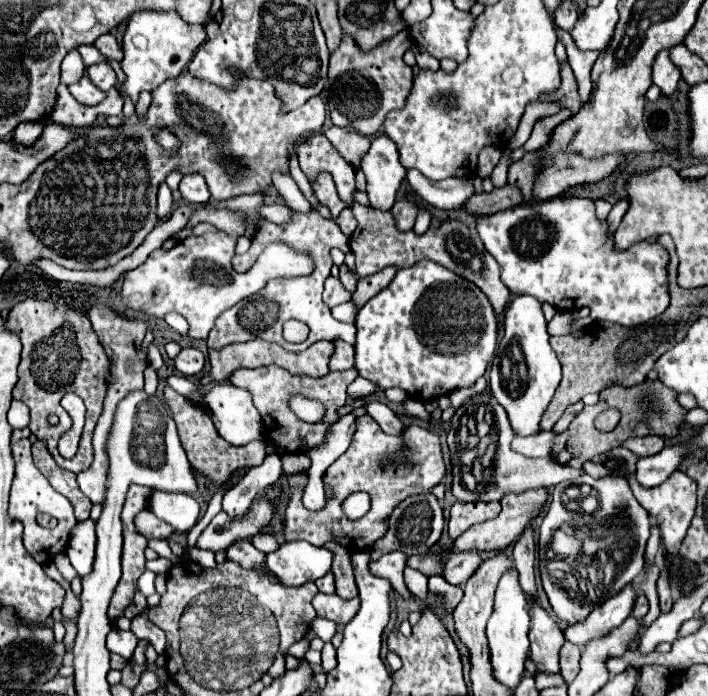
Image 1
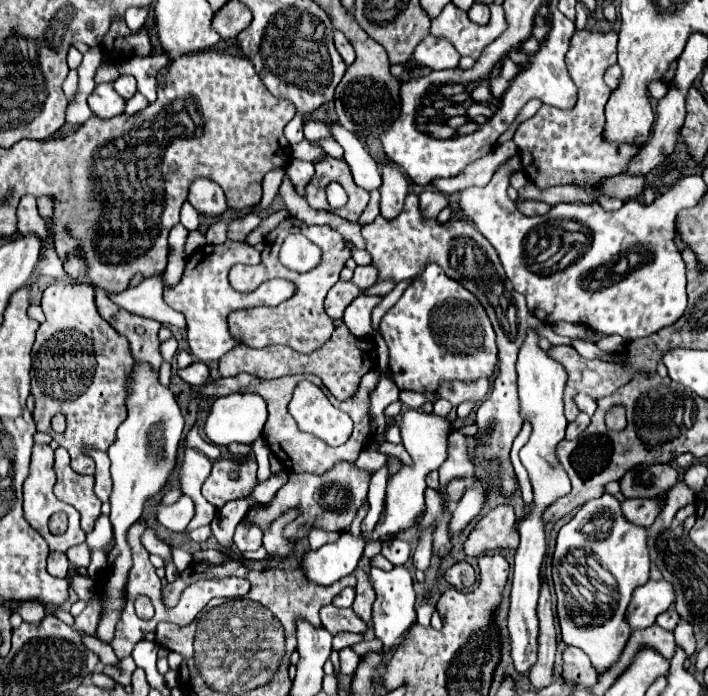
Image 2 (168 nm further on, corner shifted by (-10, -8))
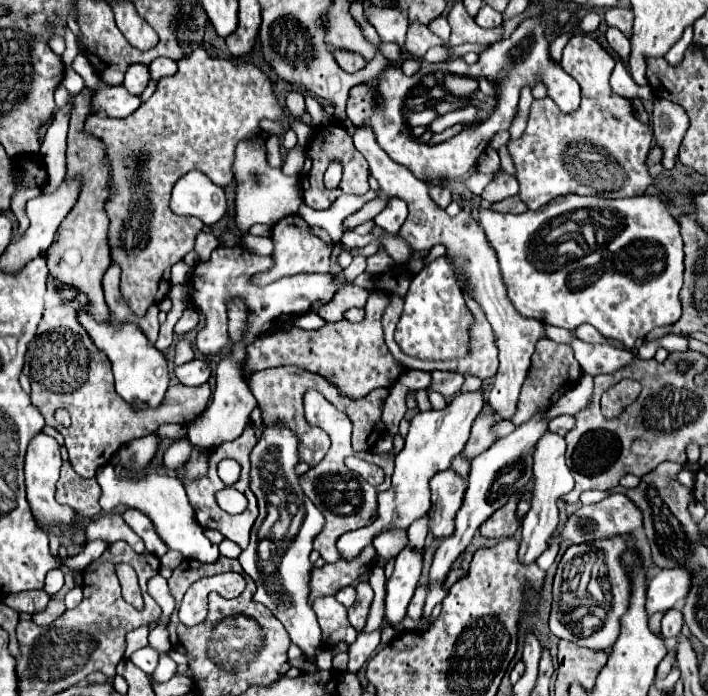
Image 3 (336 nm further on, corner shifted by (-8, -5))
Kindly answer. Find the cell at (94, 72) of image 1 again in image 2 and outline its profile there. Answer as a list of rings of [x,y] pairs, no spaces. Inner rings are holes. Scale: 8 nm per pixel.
[[[120,76],[114,84],[114,90],[122,96],[122,98],[126,98],[126,100],[130,100],[134,94],[136,94],[136,78],[134,76]]]

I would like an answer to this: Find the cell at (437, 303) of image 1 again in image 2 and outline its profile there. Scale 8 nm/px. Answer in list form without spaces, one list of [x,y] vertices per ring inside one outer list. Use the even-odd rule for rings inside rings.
[[[428,264],[428,268],[408,286],[402,298],[382,318],[380,330],[390,348],[390,370],[400,390],[426,394],[434,392],[446,380],[490,378],[494,374],[494,366],[498,364],[496,334],[482,304],[462,284],[448,278],[438,264]]]

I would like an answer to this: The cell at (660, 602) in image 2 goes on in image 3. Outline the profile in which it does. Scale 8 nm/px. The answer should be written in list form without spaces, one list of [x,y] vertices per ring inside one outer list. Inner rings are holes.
[[[662,569],[646,589],[646,613],[654,615],[658,611],[668,611],[676,603],[684,601],[690,589],[690,573],[686,569]]]

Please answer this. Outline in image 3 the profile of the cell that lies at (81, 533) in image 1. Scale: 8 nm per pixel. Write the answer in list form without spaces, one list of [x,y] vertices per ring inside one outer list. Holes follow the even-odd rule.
[[[112,465],[102,467],[95,476],[102,487],[102,497],[100,497],[100,507],[104,513],[112,511],[116,505],[124,503],[128,507],[134,507],[138,511],[142,511],[144,515],[148,515],[158,531],[158,535],[162,537],[162,541],[166,541],[168,549],[176,549],[180,551],[184,557],[202,561],[202,563],[214,563],[220,553],[218,553],[218,545],[214,545],[206,535],[204,529],[200,527],[200,523],[196,521],[196,513],[188,501],[188,495],[184,491],[184,485],[180,479],[170,477],[170,475],[144,475],[144,477],[128,477],[128,479],[120,479],[114,475]]]

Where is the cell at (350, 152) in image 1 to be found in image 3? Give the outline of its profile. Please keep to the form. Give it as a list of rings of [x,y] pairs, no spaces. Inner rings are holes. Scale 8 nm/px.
[[[290,91],[286,97],[286,109],[294,115],[294,117],[302,117],[306,113],[306,105],[304,105],[304,97],[298,91]]]

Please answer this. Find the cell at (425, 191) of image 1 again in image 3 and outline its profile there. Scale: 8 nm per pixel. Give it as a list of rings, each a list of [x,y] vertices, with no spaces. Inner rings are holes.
[[[562,195],[546,203],[542,209],[526,211],[524,215],[480,209],[478,217],[484,233],[488,235],[490,245],[496,249],[500,271],[508,287],[508,297],[522,315],[570,331],[574,331],[582,323],[590,323],[600,333],[604,333],[604,337],[614,337],[622,341],[626,349],[632,349],[634,341],[644,337],[652,329],[672,325],[680,319],[682,305],[678,293],[684,281],[682,237],[680,237],[680,225],[674,221],[668,205],[660,197],[638,195],[630,199],[602,199],[602,197]],[[578,209],[594,209],[594,211],[608,209],[612,217],[612,225],[610,225],[610,233],[606,233],[606,253],[594,253],[580,233],[576,233],[576,247],[548,247],[558,241],[556,235],[560,231],[558,223],[564,221],[562,217]]]

